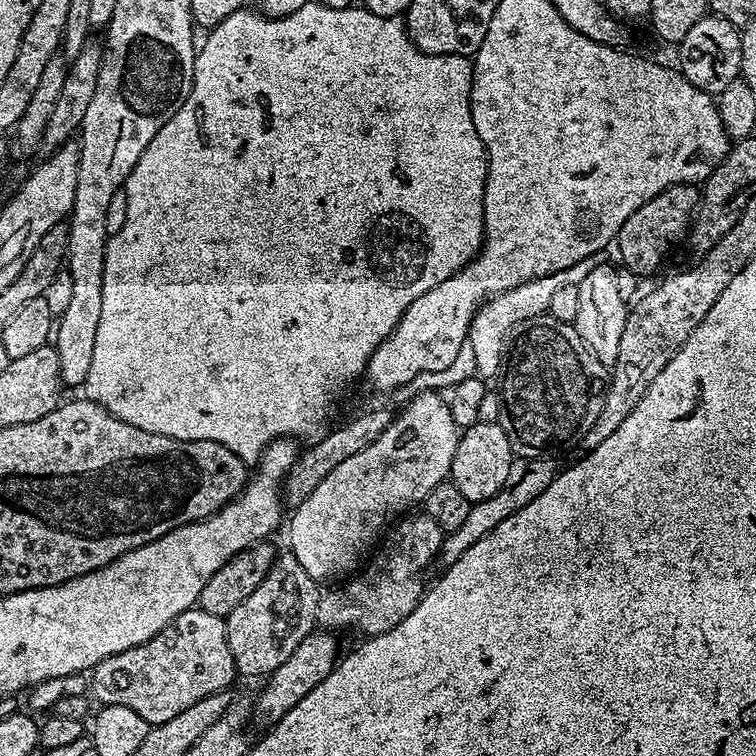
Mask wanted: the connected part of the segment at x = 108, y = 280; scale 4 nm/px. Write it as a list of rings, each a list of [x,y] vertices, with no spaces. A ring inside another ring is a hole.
[[[310,2],[310,3],[308,3],[308,4],[307,4],[307,5],[306,5],[306,6],[302,6],[302,7],[301,7],[301,8],[299,8],[299,9],[298,9],[298,10],[294,10],[294,14],[286,14],[286,15],[285,15],[285,16],[265,16],[265,15],[263,15],[263,14],[261,14],[261,13],[260,13],[260,12],[259,12],[259,11],[256,11],[256,12],[257,12],[257,13],[256,13],[256,12],[248,12],[248,11],[249,11],[249,10],[241,10],[241,11],[238,11],[238,12],[235,12],[235,13],[234,13],[234,14],[230,14],[230,15],[229,15],[229,16],[228,16],[228,17],[227,17],[227,18],[226,18],[226,19],[225,19],[225,20],[224,20],[224,21],[222,21],[222,22],[221,22],[221,24],[218,24],[218,25],[216,25],[216,27],[215,27],[215,28],[213,28],[213,29],[211,29],[211,31],[209,31],[209,32],[208,32],[208,33],[207,33],[207,36],[208,36],[208,41],[206,41],[206,42],[205,42],[205,44],[204,44],[204,45],[203,45],[203,44],[202,44],[202,43],[201,43],[201,44],[200,44],[200,45],[199,45],[199,48],[198,48],[198,51],[197,51],[197,53],[196,53],[196,61],[195,61],[195,62],[194,62],[194,78],[193,78],[193,79],[192,79],[192,89],[191,89],[191,90],[190,90],[190,94],[186,94],[186,102],[182,102],[182,106],[178,106],[178,110],[177,110],[177,111],[176,111],[176,113],[174,113],[174,115],[173,115],[173,116],[172,116],[172,119],[171,119],[171,120],[168,120],[168,121],[166,121],[166,122],[165,122],[165,124],[164,124],[164,128],[163,128],[163,129],[162,129],[162,130],[158,130],[158,134],[157,134],[157,135],[156,135],[156,138],[155,138],[155,141],[154,141],[154,143],[153,143],[153,144],[152,144],[152,145],[151,145],[151,146],[149,146],[149,147],[148,147],[148,151],[147,151],[147,152],[144,152],[144,153],[143,153],[143,154],[142,154],[142,158],[141,158],[141,159],[140,159],[140,166],[139,166],[139,168],[135,168],[135,169],[134,169],[134,170],[133,170],[133,172],[132,172],[132,174],[131,174],[131,177],[130,177],[130,182],[129,182],[129,183],[127,183],[127,184],[125,184],[125,185],[124,185],[124,187],[123,187],[123,189],[122,189],[122,190],[123,190],[123,191],[124,191],[124,192],[125,192],[125,193],[126,193],[126,195],[127,195],[127,196],[128,196],[128,201],[127,201],[127,202],[126,202],[126,222],[125,222],[125,223],[124,223],[124,230],[123,230],[123,231],[122,231],[122,232],[113,232],[113,233],[111,233],[111,235],[109,235],[109,237],[108,237],[108,263],[107,263],[107,264],[105,264],[105,265],[104,265],[104,277],[103,277],[103,278],[102,278],[102,322],[101,322],[101,323],[100,323],[100,336],[99,336],[99,338],[98,338],[98,339],[97,339],[97,340],[95,340],[95,341],[94,341],[94,362],[93,362],[93,363],[92,363],[92,369],[91,369],[91,370],[90,370],[90,374],[89,374],[89,375],[88,375],[88,377],[86,377],[86,379],[85,379],[85,380],[84,380],[84,382],[83,382],[83,385],[82,385],[82,391],[84,391],[84,392],[83,392],[83,395],[84,395],[84,396],[85,396],[85,397],[87,397],[87,399],[89,399],[89,400],[95,400],[95,401],[97,401],[97,402],[99,402],[99,403],[100,403],[100,405],[102,405],[102,407],[103,407],[103,408],[107,408],[107,409],[108,409],[108,412],[109,412],[109,413],[110,413],[110,414],[114,414],[114,415],[115,415],[115,416],[118,416],[118,417],[120,417],[120,420],[121,420],[121,421],[122,421],[122,422],[130,422],[130,423],[131,423],[131,424],[138,424],[138,425],[140,425],[140,428],[141,428],[141,429],[142,429],[142,430],[146,430],[146,431],[147,431],[147,432],[162,432],[162,433],[165,433],[165,434],[171,434],[171,436],[172,436],[172,437],[174,437],[174,438],[175,438],[175,439],[176,439],[176,440],[213,440],[213,441],[214,441],[214,442],[218,442],[218,443],[219,443],[219,444],[224,444],[224,445],[225,445],[225,446],[226,446],[226,450],[230,450],[230,451],[231,451],[231,452],[233,452],[233,453],[234,453],[234,454],[238,454],[238,458],[242,458],[242,462],[243,462],[243,463],[244,463],[244,464],[247,464],[247,465],[249,465],[249,466],[252,466],[252,465],[255,465],[255,464],[256,464],[256,463],[257,463],[257,461],[259,461],[259,459],[260,459],[260,455],[262,455],[262,454],[263,454],[263,453],[264,453],[264,451],[265,451],[265,450],[266,450],[266,446],[267,446],[267,445],[268,445],[268,444],[269,444],[269,443],[270,443],[270,442],[274,442],[274,441],[275,441],[275,440],[283,440],[283,439],[285,439],[285,438],[297,438],[297,437],[296,437],[296,436],[308,436],[308,435],[310,435],[310,434],[311,434],[311,432],[316,432],[316,431],[317,431],[317,432],[316,432],[316,433],[319,433],[319,432],[320,432],[320,431],[321,431],[321,429],[320,429],[320,430],[319,430],[319,428],[320,428],[320,427],[322,427],[322,426],[323,426],[323,424],[324,424],[324,423],[326,423],[326,422],[327,422],[327,420],[328,420],[328,415],[330,415],[330,414],[331,414],[331,412],[332,412],[332,403],[334,403],[334,402],[335,402],[335,400],[336,400],[336,399],[338,399],[338,398],[339,398],[339,396],[340,396],[340,395],[342,395],[342,394],[343,394],[343,392],[344,392],[344,387],[346,387],[346,386],[347,386],[347,384],[352,384],[352,383],[354,383],[354,382],[355,382],[355,380],[356,380],[356,379],[358,379],[358,378],[359,378],[359,376],[360,376],[360,379],[361,379],[361,377],[363,377],[363,376],[364,376],[364,375],[365,375],[365,372],[366,372],[366,365],[367,365],[367,363],[368,363],[368,359],[370,359],[370,357],[372,357],[372,355],[373,355],[373,354],[374,354],[374,352],[375,352],[375,351],[376,351],[376,350],[378,350],[378,348],[379,348],[379,346],[380,346],[380,343],[382,343],[382,341],[383,341],[383,340],[386,340],[386,339],[387,339],[387,338],[388,338],[388,335],[389,335],[389,334],[390,334],[390,333],[392,333],[392,331],[394,331],[394,329],[396,329],[396,327],[397,327],[397,326],[398,326],[398,322],[399,322],[399,321],[400,321],[400,319],[401,319],[401,318],[402,318],[402,314],[406,314],[406,310],[407,310],[407,309],[408,309],[408,307],[409,307],[409,306],[410,306],[410,302],[414,302],[414,298],[422,298],[422,294],[426,294],[426,290],[434,290],[434,286],[438,286],[438,285],[439,285],[439,284],[441,284],[441,283],[442,283],[442,282],[446,282],[446,281],[447,281],[447,280],[451,280],[451,279],[452,279],[452,276],[453,276],[453,274],[454,274],[454,273],[456,273],[456,271],[458,271],[458,270],[459,270],[459,269],[460,269],[460,268],[465,268],[465,267],[466,267],[466,266],[467,266],[467,265],[468,265],[468,263],[469,263],[469,262],[470,262],[470,261],[472,261],[472,260],[473,260],[473,259],[474,259],[474,257],[475,257],[475,256],[476,256],[476,253],[477,253],[477,252],[479,252],[479,250],[480,250],[480,245],[481,245],[481,244],[483,244],[483,242],[484,242],[484,183],[485,183],[485,182],[486,182],[486,178],[487,178],[487,177],[488,177],[488,155],[487,155],[487,154],[486,154],[486,150],[485,150],[485,149],[484,149],[484,147],[483,147],[483,146],[482,146],[482,138],[478,138],[478,130],[474,130],[474,122],[475,122],[475,121],[476,121],[476,120],[475,120],[475,118],[474,118],[474,117],[472,117],[472,66],[473,66],[473,61],[472,61],[472,60],[471,60],[471,59],[469,59],[469,57],[466,57],[466,56],[431,56],[431,55],[430,55],[430,54],[426,54],[426,53],[425,53],[425,52],[424,52],[424,51],[422,51],[422,50],[421,50],[421,48],[419,48],[419,47],[418,47],[418,46],[417,46],[417,44],[415,44],[415,42],[413,42],[413,40],[412,40],[412,39],[410,39],[410,37],[408,37],[408,29],[407,29],[407,27],[406,27],[406,24],[405,24],[405,21],[404,21],[404,20],[403,20],[403,19],[400,19],[400,18],[382,18],[382,17],[381,17],[381,16],[379,16],[379,15],[378,15],[378,14],[370,14],[370,13],[369,13],[369,12],[368,12],[368,11],[366,11],[366,9],[364,9],[364,7],[362,7],[362,6],[353,6],[353,7],[351,7],[351,8],[347,8],[347,9],[346,9],[346,10],[330,10],[330,9],[329,9],[329,8],[327,8],[327,7],[326,7],[326,6],[322,6],[322,5],[321,5],[321,4],[320,4],[320,3],[319,3],[319,2]]]

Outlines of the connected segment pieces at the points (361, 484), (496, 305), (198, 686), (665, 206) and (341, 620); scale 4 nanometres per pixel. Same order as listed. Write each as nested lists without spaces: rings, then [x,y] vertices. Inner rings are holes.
[[[436,392],[418,393],[401,412],[397,411],[393,415],[390,426],[386,426],[386,430],[382,430],[382,434],[378,434],[378,438],[374,438],[374,442],[370,442],[366,450],[361,450],[351,458],[346,458],[346,462],[334,466],[334,470],[330,470],[330,474],[326,474],[326,478],[318,482],[314,494],[310,494],[310,498],[302,501],[291,513],[292,521],[288,524],[291,556],[300,563],[302,570],[306,570],[306,574],[310,574],[310,578],[317,582],[328,580],[331,576],[343,577],[351,573],[369,555],[370,549],[381,539],[382,533],[393,521],[415,509],[412,507],[415,504],[417,507],[426,499],[430,490],[434,490],[434,486],[449,479],[454,450],[459,441],[460,432],[450,414],[447,399]]]
[[[596,252],[590,258],[570,266],[564,272],[555,272],[549,276],[543,276],[537,280],[527,280],[525,284],[520,284],[517,288],[510,289],[509,292],[501,292],[498,296],[493,296],[484,301],[474,314],[472,324],[468,328],[468,340],[470,341],[470,352],[476,359],[475,371],[479,373],[485,381],[495,381],[501,375],[506,351],[506,341],[508,333],[514,326],[518,326],[524,320],[532,320],[536,316],[545,315],[550,306],[550,301],[554,298],[555,292],[561,286],[567,284],[580,284],[594,266],[605,263],[604,252]]]
[[[193,606],[185,608],[182,614],[178,614],[178,618],[174,618],[162,631],[154,634],[154,638],[98,662],[98,666],[90,673],[90,692],[100,699],[101,705],[127,706],[129,710],[134,710],[134,714],[146,718],[151,726],[170,722],[170,718],[182,714],[182,710],[194,706],[194,702],[202,702],[202,698],[210,694],[231,689],[232,679],[237,679],[237,676],[234,658],[230,654],[225,617],[206,614],[206,610]]]
[[[675,184],[666,190],[662,190],[662,194],[658,194],[654,198],[650,198],[650,202],[646,202],[646,206],[638,206],[638,210],[634,210],[634,214],[630,214],[630,218],[626,218],[626,222],[622,222],[622,230],[616,235],[614,241],[615,247],[620,247],[619,263],[623,267],[628,268],[639,278],[645,278],[655,270],[660,264],[660,259],[675,246],[679,240],[683,241],[690,231],[690,221],[693,219],[694,213],[700,203],[700,193],[695,184]]]
[[[416,514],[405,515],[403,519],[383,537],[382,543],[375,549],[375,552],[377,551],[376,557],[374,557],[374,552],[371,559],[369,559],[355,575],[348,578],[353,578],[353,580],[345,579],[343,581],[345,584],[342,585],[341,588],[332,588],[329,592],[325,591],[323,595],[321,595],[320,601],[318,602],[318,610],[316,611],[316,623],[321,629],[337,630],[336,628],[349,628],[352,632],[361,632],[361,637],[364,638],[377,636],[386,630],[390,630],[394,626],[398,626],[398,622],[402,622],[406,618],[406,614],[410,614],[416,609],[416,603],[420,601],[421,596],[423,596],[426,591],[424,571],[426,571],[431,564],[434,564],[434,561],[439,557],[440,548],[444,544],[446,533],[443,528],[438,526],[438,522],[434,522],[434,518],[423,514],[417,514],[417,516],[412,515]]]

